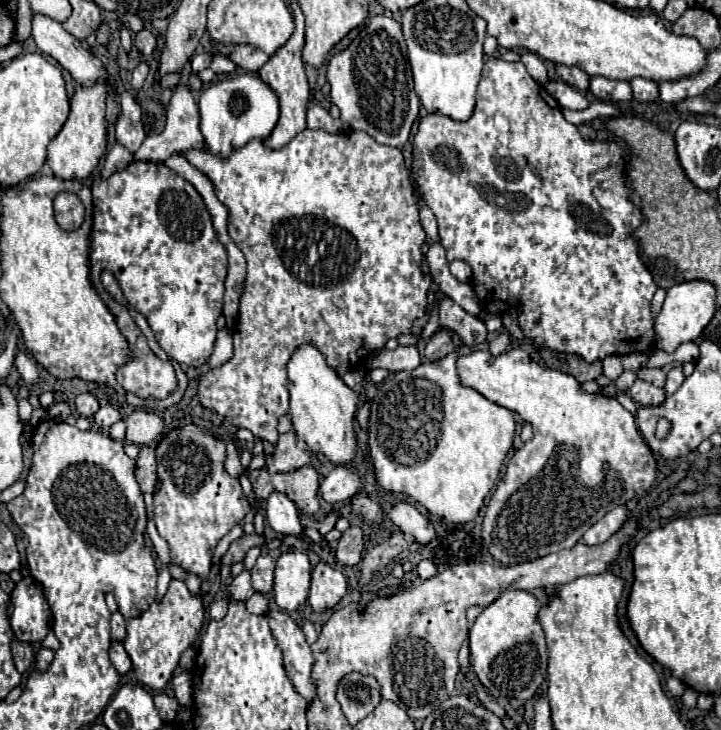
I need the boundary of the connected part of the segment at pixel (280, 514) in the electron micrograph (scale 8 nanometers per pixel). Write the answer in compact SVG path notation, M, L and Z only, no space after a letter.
M274 491L266 499L266 521L268 525L282 535L298 537L302 533L302 525L298 521L298 509L286 493Z

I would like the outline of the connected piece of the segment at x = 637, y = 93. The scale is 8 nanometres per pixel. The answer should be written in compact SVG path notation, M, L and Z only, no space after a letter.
M642 77L632 79L630 87L632 87L632 93L634 93L634 99L640 101L640 103L650 103L650 101L658 99L658 87L650 79L642 79Z

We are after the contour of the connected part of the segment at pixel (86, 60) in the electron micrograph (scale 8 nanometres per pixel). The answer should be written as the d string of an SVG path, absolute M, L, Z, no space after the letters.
M34 13L32 37L38 49L56 59L74 77L76 83L92 85L96 81L106 81L102 63L90 55L76 37L66 33L58 21Z

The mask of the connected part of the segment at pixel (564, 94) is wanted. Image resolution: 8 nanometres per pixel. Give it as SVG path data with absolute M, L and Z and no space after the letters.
M558 83L558 85L554 87L554 97L556 97L556 101L558 101L562 107L576 109L576 111L588 109L588 105L590 105L590 101L588 101L582 93L578 93L576 89L572 89L572 87L566 85L566 83Z

